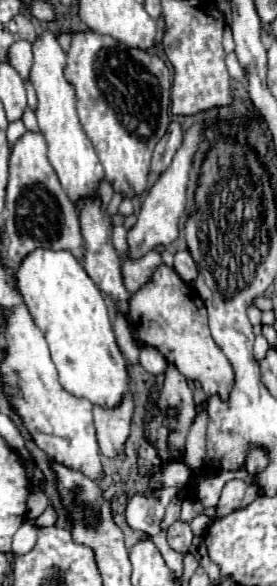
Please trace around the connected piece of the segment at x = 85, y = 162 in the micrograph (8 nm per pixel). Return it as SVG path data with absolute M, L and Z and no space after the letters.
M43 30L41 36L37 36L33 46L33 68L29 74L29 80L35 86L37 92L37 120L39 130L43 132L49 150L47 158L51 166L55 168L63 188L67 190L69 198L77 202L83 196L91 196L97 190L97 182L105 176L103 166L93 150L91 140L85 136L85 130L81 128L81 120L77 116L77 96L73 84L65 78L65 64L67 64L67 52L59 46L57 36L51 30Z

